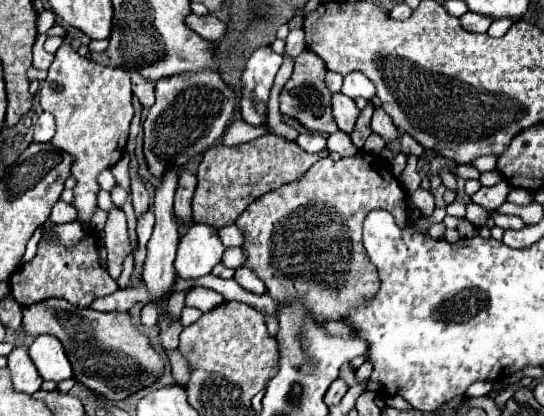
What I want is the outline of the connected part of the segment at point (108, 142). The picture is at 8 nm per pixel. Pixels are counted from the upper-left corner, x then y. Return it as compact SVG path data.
M60 46L54 62L48 68L46 80L40 82L40 106L56 118L56 134L50 144L74 158L72 176L76 180L72 206L76 208L76 220L90 224L96 210L98 174L112 168L122 156L128 140L128 128L134 116L130 74L116 66L100 66L88 58L82 58L70 46Z

